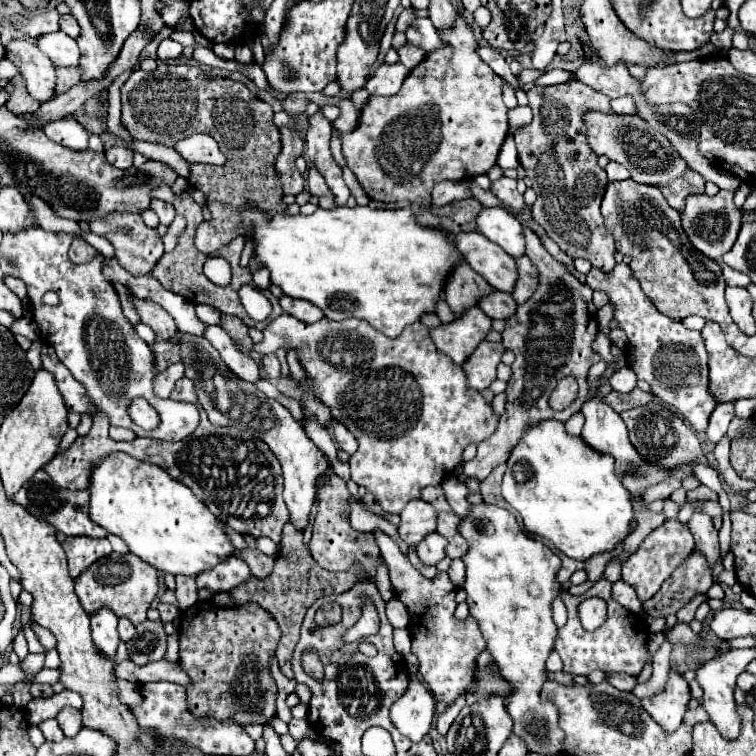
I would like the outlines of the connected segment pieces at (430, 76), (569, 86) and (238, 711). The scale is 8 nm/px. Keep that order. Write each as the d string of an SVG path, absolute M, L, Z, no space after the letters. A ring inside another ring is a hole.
M464 7L450 29L438 31L442 47L428 51L426 57L408 73L402 89L392 97L370 97L360 113L358 127L342 133L342 153L370 199L382 203L410 201L424 209L430 207L432 187L438 181L466 181L484 175L496 165L500 147L508 135L508 107L502 101L504 79L498 77L478 55L478 39L464 19ZM398 115L410 115L410 123L394 123Z
M570 81L562 85L532 87L528 91L534 121L522 127L516 135L518 161L526 169L526 177L532 181L532 189L538 199L532 205L532 219L548 233L552 241L570 257L580 257L592 263L592 267L602 273L610 273L616 265L614 261L614 237L606 231L600 215L600 201L606 191L606 171L598 167L598 157L590 151L586 143L586 127L582 123L582 111L596 109L612 113L610 97L582 85L580 81Z
M198 601L186 609L178 627L180 635L180 665L190 675L192 685L188 687L190 713L198 717L212 717L218 721L232 719L234 723L258 723L264 725L276 715L276 683L268 671L268 661L274 657L280 631L270 613L262 611L256 603L244 603L236 609L224 609L212 601Z

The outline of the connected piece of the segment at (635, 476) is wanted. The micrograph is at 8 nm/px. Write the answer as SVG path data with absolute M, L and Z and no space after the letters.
M606 383L592 401L584 403L582 413L586 417L586 423L584 423L580 437L590 449L604 453L604 455L612 455L616 459L616 475L622 477L622 485L626 485L626 489L630 489L632 493L646 491L648 487L662 481L668 475L668 471L658 471L658 467L650 467L650 463L642 463L642 457L634 451L632 443L628 441L626 423L620 419L620 415L616 411L610 411L610 407L606 407L606 403L602 403L602 395L606 395L606 391L610 391L610 389L612 387Z

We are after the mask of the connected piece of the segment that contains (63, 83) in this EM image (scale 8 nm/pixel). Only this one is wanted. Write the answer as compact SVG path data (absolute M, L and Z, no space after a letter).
M56 67L56 77L58 77L58 83L56 83L56 95L60 95L60 93L68 91L70 87L74 87L74 85L80 81L78 67L74 67L74 69Z

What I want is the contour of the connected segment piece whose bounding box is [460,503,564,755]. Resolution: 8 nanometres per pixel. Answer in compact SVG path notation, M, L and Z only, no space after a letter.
M474 505L468 517L462 519L460 531L470 545L470 551L466 553L466 557L462 557L462 561L466 563L466 603L470 607L470 615L480 621L480 631L488 643L486 649L492 655L492 665L496 667L498 675L510 683L510 693L506 695L506 711L514 721L514 735L518 735L526 743L530 753L562 755L564 731L558 725L560 713L550 699L540 697L542 685L544 681L548 681L546 659L558 639L558 627L552 621L550 605L560 591L560 583L556 579L556 573L562 565L560 557L554 555L544 543L530 539L526 533L520 533L516 517L510 511L500 509L496 505Z

